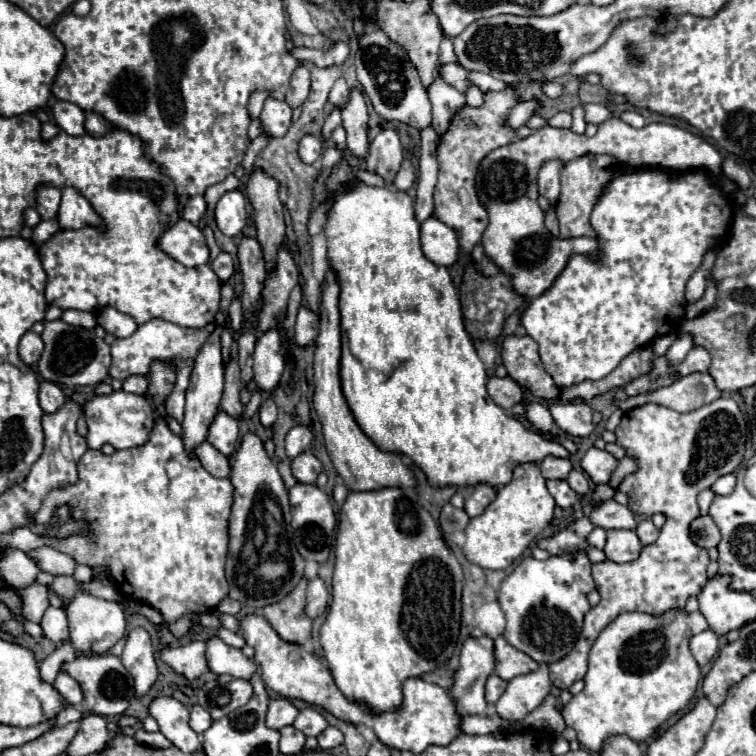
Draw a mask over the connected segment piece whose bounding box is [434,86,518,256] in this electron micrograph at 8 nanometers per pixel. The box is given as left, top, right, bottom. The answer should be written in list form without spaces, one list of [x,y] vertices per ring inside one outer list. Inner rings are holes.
[[[512,86],[506,88],[504,92],[488,92],[484,106],[482,108],[464,106],[460,114],[452,120],[452,126],[446,132],[446,136],[440,140],[440,146],[438,146],[440,174],[438,174],[438,184],[434,190],[434,204],[436,204],[434,216],[456,230],[460,240],[460,256],[470,254],[472,248],[480,242],[482,232],[486,230],[488,214],[484,206],[480,206],[478,202],[478,196],[474,190],[474,176],[478,172],[480,160],[488,152],[516,140],[516,130],[504,124],[508,112],[516,104],[518,104],[518,98]]]

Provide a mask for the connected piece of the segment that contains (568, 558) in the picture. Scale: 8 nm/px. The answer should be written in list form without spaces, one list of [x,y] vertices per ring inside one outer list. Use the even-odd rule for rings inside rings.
[[[582,552],[550,556],[548,560],[536,560],[530,554],[523,556],[498,592],[498,602],[506,614],[504,638],[536,662],[552,664],[562,660],[582,632],[584,614],[590,610],[586,596],[592,590],[590,562]]]

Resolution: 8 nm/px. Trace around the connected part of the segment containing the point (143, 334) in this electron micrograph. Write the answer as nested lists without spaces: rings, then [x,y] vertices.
[[[154,318],[154,320],[148,320],[146,324],[142,324],[132,336],[128,338],[118,338],[114,344],[112,344],[112,366],[110,366],[110,376],[112,378],[118,378],[118,380],[126,380],[128,376],[132,374],[140,374],[140,376],[148,376],[150,372],[150,364],[154,360],[160,360],[168,366],[174,364],[174,370],[176,370],[176,384],[174,384],[174,390],[166,396],[166,414],[176,418],[178,422],[182,422],[184,418],[184,392],[190,384],[190,372],[194,368],[194,358],[198,356],[200,348],[206,344],[208,336],[214,332],[216,324],[210,322],[206,324],[204,328],[184,328],[184,326],[176,326],[172,322],[166,322],[166,320],[160,320],[160,318]]]

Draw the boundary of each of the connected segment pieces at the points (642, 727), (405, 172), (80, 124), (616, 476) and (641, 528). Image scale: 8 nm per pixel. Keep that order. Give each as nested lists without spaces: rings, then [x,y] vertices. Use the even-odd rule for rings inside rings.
[[[672,608],[660,616],[626,612],[620,614],[610,626],[606,626],[590,650],[584,690],[572,696],[572,700],[562,708],[566,726],[572,726],[576,730],[578,742],[592,752],[600,752],[604,740],[614,734],[626,734],[634,742],[646,742],[650,738],[656,738],[660,726],[666,724],[670,716],[684,710],[696,694],[700,668],[690,654],[688,642],[692,636],[700,634],[706,628],[708,624],[700,612],[686,612],[682,608]]]
[[[404,160],[400,172],[398,172],[396,178],[394,178],[394,186],[396,186],[398,190],[408,190],[408,188],[414,184],[414,180],[416,180],[416,172],[414,172],[412,162],[410,162],[410,160]]]
[[[56,102],[54,108],[54,120],[56,124],[70,136],[82,136],[86,134],[84,130],[84,110],[78,108],[72,102]]]
[[[624,456],[622,460],[620,460],[620,464],[618,464],[618,468],[614,470],[614,474],[612,474],[612,478],[610,478],[610,484],[616,488],[630,472],[634,472],[634,470],[638,470],[638,462],[636,462],[636,458],[632,458],[632,456]]]
[[[648,518],[648,520],[642,520],[642,522],[638,524],[636,534],[638,534],[642,546],[648,546],[648,544],[656,542],[656,538],[658,538],[658,528],[656,528],[656,526],[652,524],[652,520]]]

